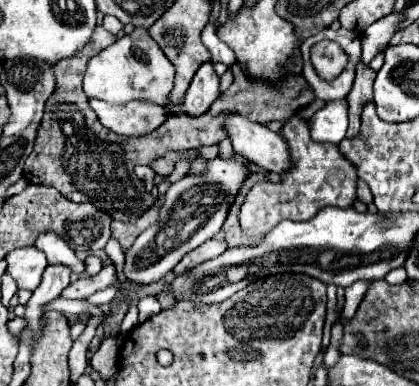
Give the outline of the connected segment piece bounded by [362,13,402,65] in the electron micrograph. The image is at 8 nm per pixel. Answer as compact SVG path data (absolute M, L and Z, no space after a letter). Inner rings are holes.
M390 13L376 23L372 23L364 33L362 33L362 61L368 65L370 59L380 51L388 47L390 37L396 31L396 25L402 21L402 13Z

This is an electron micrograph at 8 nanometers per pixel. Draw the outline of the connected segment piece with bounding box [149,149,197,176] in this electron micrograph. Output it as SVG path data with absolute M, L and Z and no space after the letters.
M196 149L186 151L168 151L162 157L157 158L149 166L160 176L167 176L174 169L174 163L180 159L190 159L196 155Z

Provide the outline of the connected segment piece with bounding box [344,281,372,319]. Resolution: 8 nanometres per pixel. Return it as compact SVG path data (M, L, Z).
M358 281L358 283L352 283L346 289L346 303L344 303L344 317L346 319L356 313L356 307L364 299L364 295L366 295L366 291L368 291L370 285L372 285L372 281Z

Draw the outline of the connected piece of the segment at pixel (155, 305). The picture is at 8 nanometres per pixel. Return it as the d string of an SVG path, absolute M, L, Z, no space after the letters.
M146 295L138 301L138 313L140 313L140 321L146 321L150 319L152 315L160 313L162 311L162 305L160 301L156 299L156 295Z

